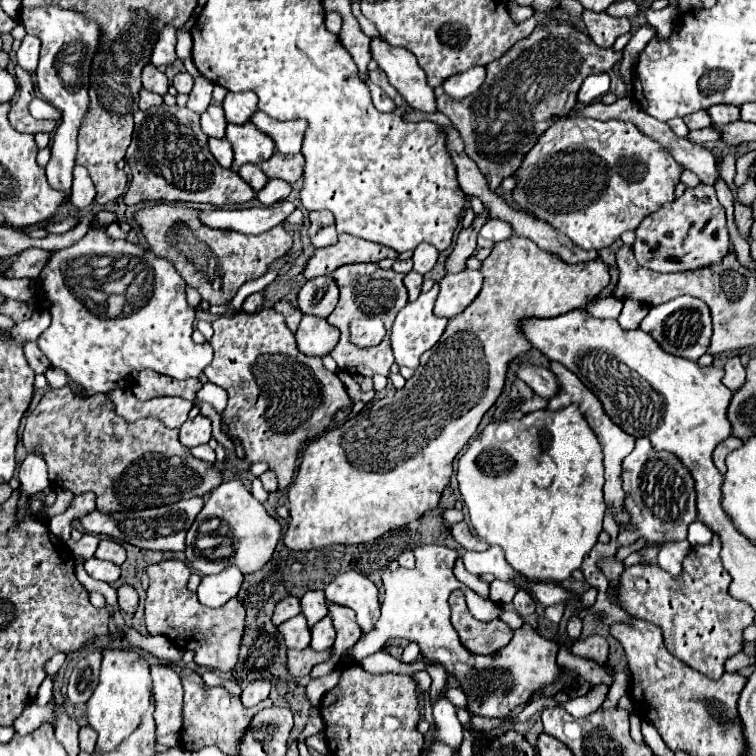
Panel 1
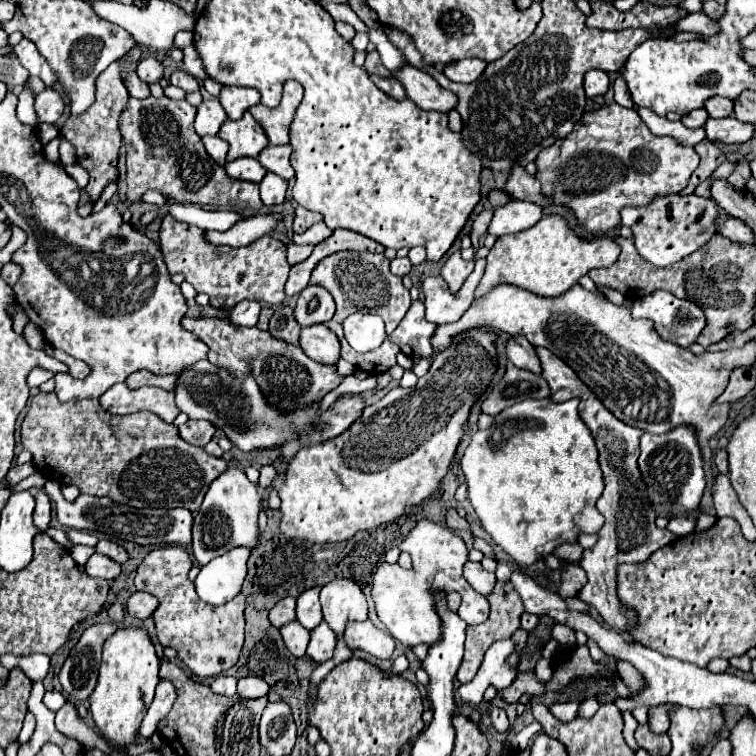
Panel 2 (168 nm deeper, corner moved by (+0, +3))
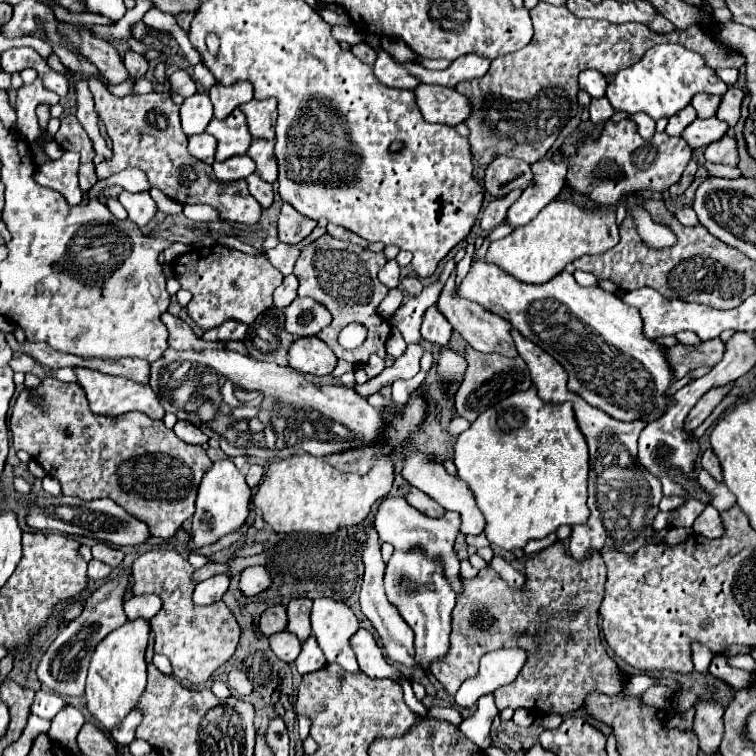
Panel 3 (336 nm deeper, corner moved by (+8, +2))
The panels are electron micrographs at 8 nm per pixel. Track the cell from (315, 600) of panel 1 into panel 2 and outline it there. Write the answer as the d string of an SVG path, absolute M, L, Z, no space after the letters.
M312 587L306 589L300 597L298 597L298 607L296 607L296 619L308 629L312 631L314 627L318 627L322 623L322 613L320 613L320 587Z

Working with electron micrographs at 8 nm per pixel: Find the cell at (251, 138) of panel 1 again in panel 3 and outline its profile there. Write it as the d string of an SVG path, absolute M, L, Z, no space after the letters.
M236 108L228 118L224 120L212 120L206 128L208 134L212 134L218 140L216 148L216 160L222 162L236 154L246 154L248 146L252 144L252 136L246 126L246 118L240 108Z

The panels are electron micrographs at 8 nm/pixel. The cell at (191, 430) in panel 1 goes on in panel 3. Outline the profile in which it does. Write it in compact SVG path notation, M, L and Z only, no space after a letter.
M178 420L174 426L174 432L186 444L206 444L208 442L208 436L200 428L196 428L192 422L186 422L186 420Z

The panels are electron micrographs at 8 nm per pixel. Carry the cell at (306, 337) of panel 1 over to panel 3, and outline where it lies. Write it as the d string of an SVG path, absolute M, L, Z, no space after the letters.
M316 336L310 338L298 338L290 346L290 368L304 372L304 374L314 374L314 376L326 376L332 374L336 368L336 356L334 352L324 346L324 342Z

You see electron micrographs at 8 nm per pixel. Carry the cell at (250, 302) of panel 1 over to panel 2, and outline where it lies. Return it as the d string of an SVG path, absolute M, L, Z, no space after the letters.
M240 301L232 311L230 311L230 321L234 325L244 325L252 327L258 323L260 315L260 303L258 301Z

